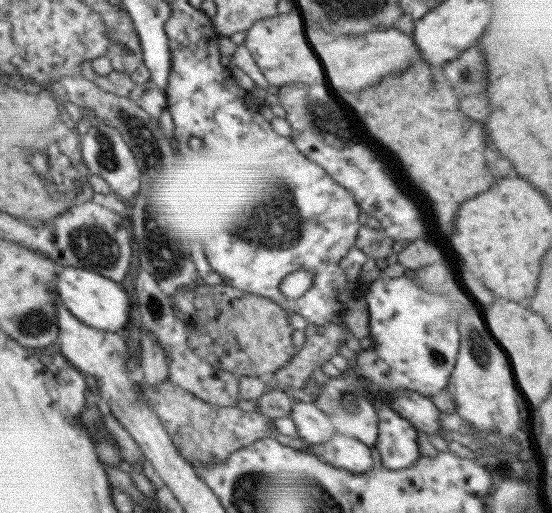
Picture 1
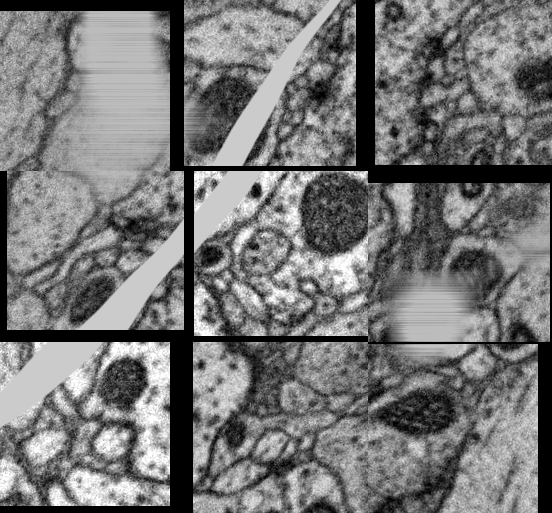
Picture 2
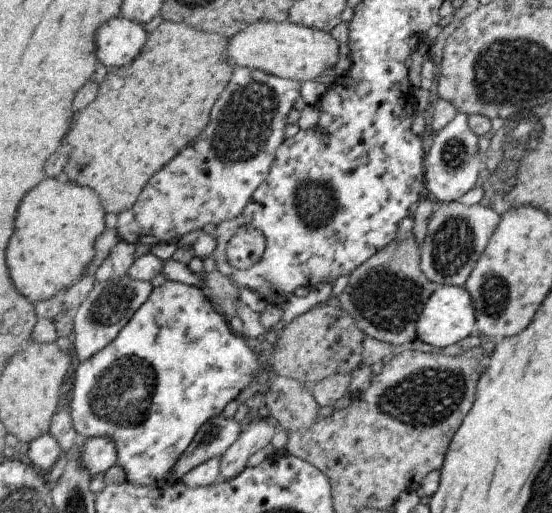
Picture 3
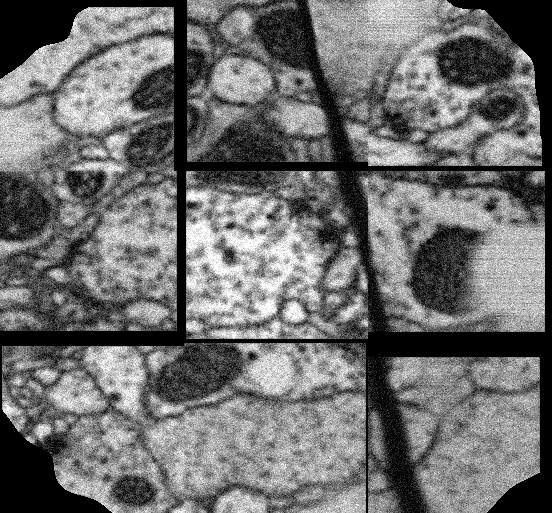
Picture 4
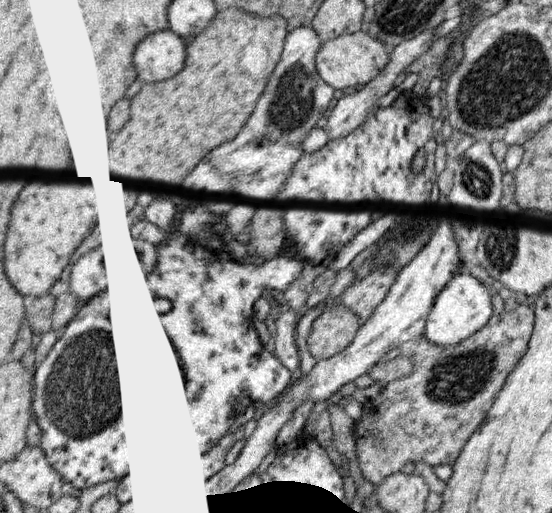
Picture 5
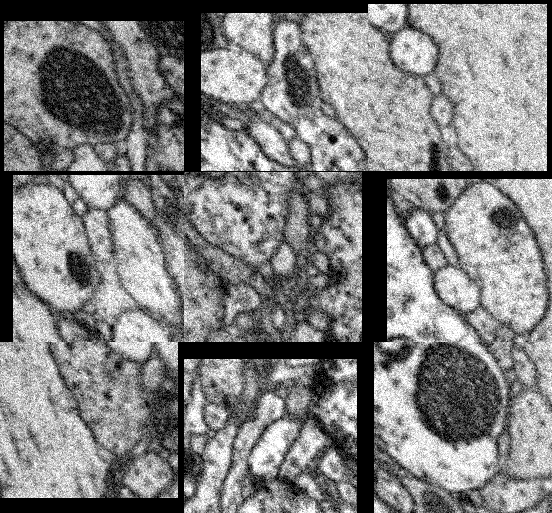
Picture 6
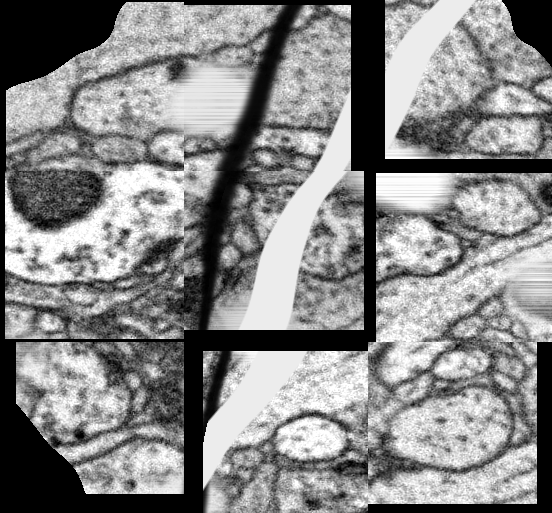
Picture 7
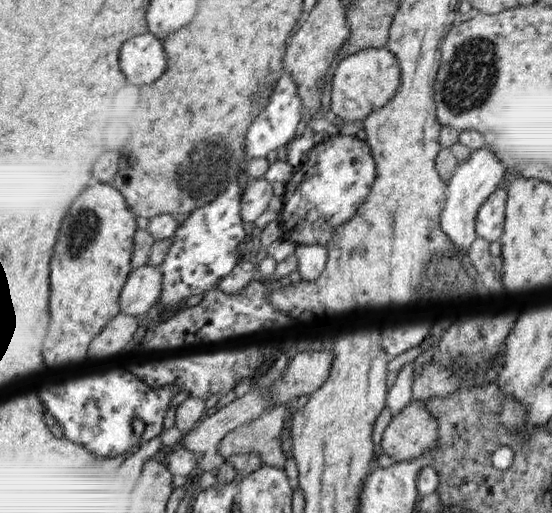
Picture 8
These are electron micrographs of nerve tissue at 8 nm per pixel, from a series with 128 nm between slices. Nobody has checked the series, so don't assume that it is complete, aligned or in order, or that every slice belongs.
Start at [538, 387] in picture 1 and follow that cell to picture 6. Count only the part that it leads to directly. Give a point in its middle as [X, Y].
[538, 447]

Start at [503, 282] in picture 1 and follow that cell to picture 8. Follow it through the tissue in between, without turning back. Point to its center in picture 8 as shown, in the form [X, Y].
[95, 260]

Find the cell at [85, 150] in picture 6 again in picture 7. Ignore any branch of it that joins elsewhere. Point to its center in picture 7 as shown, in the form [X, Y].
[468, 363]

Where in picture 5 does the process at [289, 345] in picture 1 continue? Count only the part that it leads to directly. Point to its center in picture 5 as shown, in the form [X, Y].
[330, 334]

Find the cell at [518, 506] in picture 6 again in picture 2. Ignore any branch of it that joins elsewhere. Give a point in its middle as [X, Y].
[113, 442]

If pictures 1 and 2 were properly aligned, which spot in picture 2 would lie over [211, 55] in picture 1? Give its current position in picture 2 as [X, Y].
[343, 59]

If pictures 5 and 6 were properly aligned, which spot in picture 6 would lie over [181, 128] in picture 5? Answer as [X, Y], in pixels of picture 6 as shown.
[383, 118]

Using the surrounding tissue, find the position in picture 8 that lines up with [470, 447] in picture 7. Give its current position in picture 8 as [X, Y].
[551, 267]

